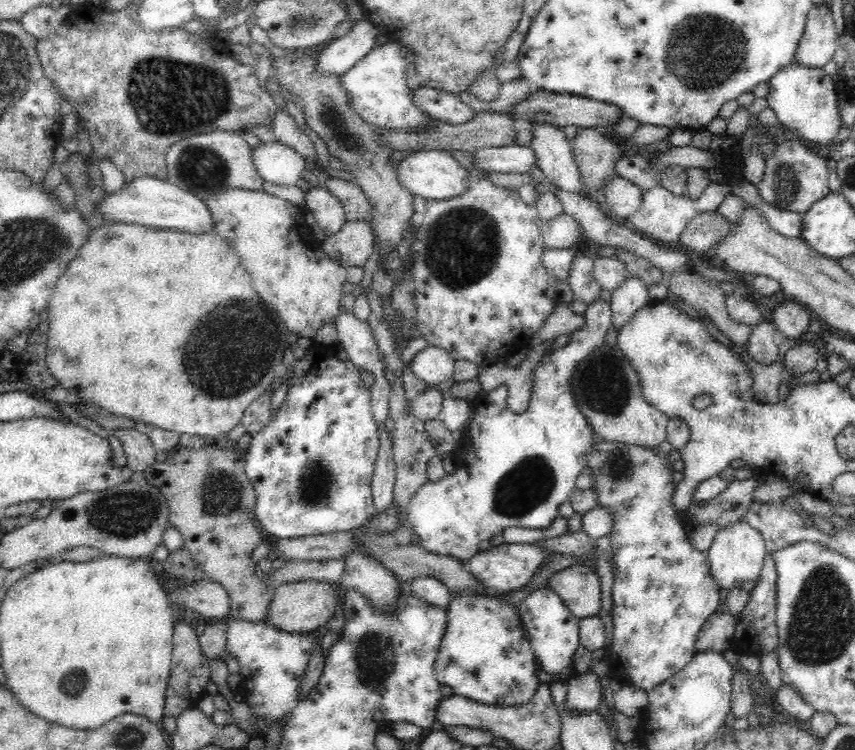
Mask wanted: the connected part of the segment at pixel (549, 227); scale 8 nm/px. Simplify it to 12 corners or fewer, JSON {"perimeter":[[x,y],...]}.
{"perimeter":[[565,213],[544,223],[544,247],[575,250],[576,220]]}

